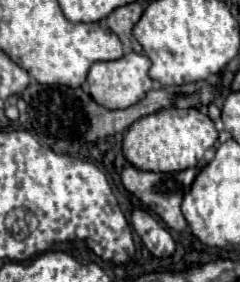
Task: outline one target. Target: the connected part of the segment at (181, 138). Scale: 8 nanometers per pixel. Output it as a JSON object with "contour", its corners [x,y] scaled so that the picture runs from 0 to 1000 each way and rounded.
{"contour":[[[683,387],[558,429],[508,500],[517,557],[592,606],[717,613],[817,592],[850,543],[908,500],[908,465],[867,408],[825,387]]]}

